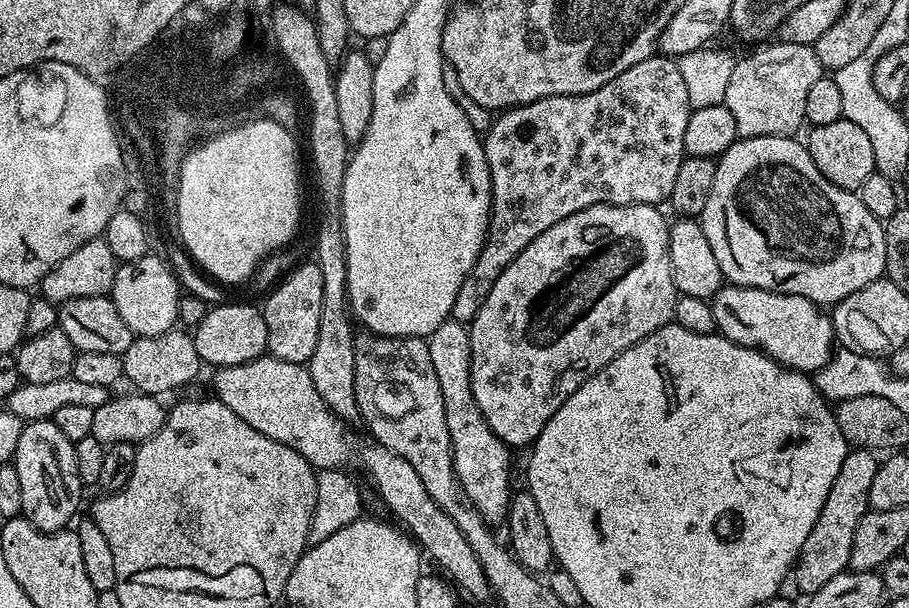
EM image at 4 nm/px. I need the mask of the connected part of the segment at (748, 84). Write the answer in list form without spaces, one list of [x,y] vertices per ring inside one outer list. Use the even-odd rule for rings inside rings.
[[[765,43],[757,52],[735,61],[724,105],[734,114],[737,137],[792,136],[805,123],[810,86],[822,74],[818,54],[810,44]]]

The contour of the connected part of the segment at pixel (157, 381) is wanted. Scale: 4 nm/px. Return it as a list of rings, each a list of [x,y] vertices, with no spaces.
[[[173,330],[153,336],[136,336],[130,342],[124,358],[124,380],[132,383],[137,393],[163,397],[163,392],[176,392],[184,388],[202,369],[195,339],[187,331]]]

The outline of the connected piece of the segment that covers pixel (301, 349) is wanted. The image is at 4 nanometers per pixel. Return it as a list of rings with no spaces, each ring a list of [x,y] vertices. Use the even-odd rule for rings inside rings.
[[[311,262],[312,264],[301,263],[297,265],[292,272],[290,272],[266,297],[265,304],[262,304],[262,311],[264,313],[264,321],[266,322],[267,328],[267,351],[269,355],[278,358],[279,360],[286,362],[294,362],[295,364],[305,365],[312,353],[314,352],[315,343],[318,340],[318,321],[321,318],[322,308],[322,272],[319,263]]]

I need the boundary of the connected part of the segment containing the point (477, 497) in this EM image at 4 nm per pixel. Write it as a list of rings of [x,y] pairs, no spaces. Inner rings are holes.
[[[451,318],[444,320],[438,330],[427,337],[430,362],[434,362],[434,374],[438,378],[438,390],[442,390],[442,406],[446,410],[446,426],[450,430],[454,474],[462,486],[469,504],[482,514],[490,526],[503,525],[508,518],[508,504],[514,495],[512,488],[512,456],[508,445],[490,430],[478,402],[472,393],[472,351],[470,334],[465,325]]]

